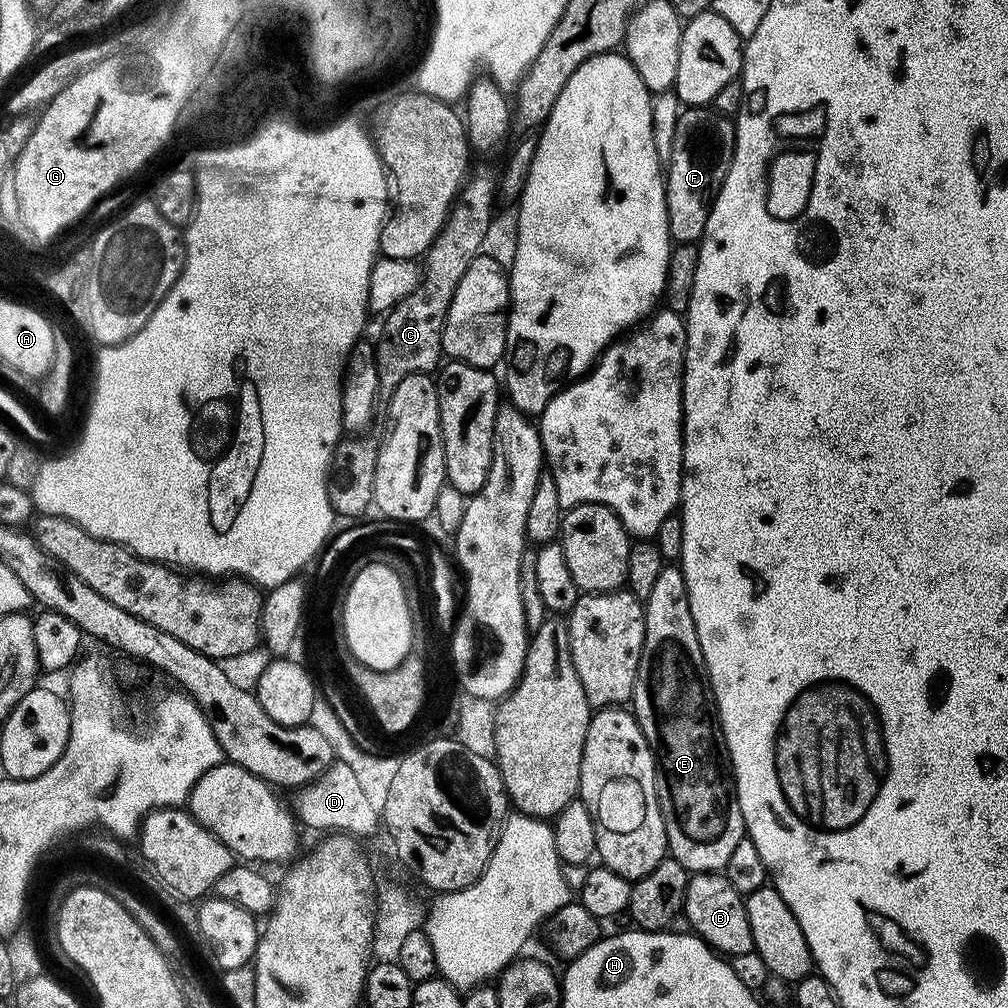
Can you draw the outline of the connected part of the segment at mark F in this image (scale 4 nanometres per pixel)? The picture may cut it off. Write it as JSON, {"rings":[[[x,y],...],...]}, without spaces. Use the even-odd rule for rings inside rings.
{"rings":[[[688,106],[681,111],[674,129],[673,146],[670,158],[666,163],[666,214],[668,229],[676,244],[696,244],[704,236],[706,222],[712,213],[712,204],[720,193],[722,182],[730,170],[732,155],[736,149],[736,125],[727,115],[708,106]]]}

